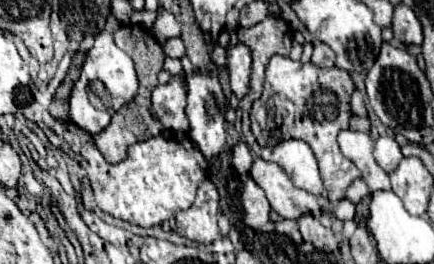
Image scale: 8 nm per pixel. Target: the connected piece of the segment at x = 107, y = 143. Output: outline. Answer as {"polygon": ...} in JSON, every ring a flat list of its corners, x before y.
{"polygon":[[117,120,111,126,107,126,101,134,95,136,95,144,109,164,119,164,119,160,125,160,127,148,133,142,135,142,135,132,129,132]]}

